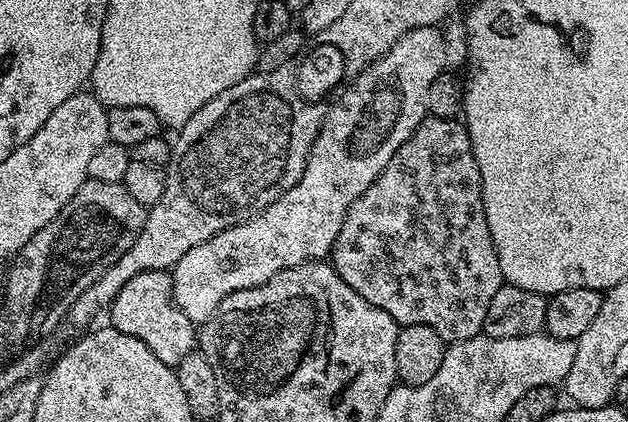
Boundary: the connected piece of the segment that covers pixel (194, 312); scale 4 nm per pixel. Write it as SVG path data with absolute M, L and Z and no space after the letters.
M436 25L407 31L379 59L366 65L362 73L354 76L340 90L341 98L328 106L299 183L291 187L291 191L279 195L279 199L275 199L275 203L268 205L259 215L235 227L227 227L227 231L219 231L219 235L207 239L207 243L199 243L199 247L191 247L191 251L179 259L179 263L171 270L172 295L173 302L179 311L183 311L183 315L187 315L187 319L194 323L209 321L227 295L259 287L279 271L287 271L305 261L319 261L332 254L339 227L343 227L343 219L351 203L355 203L355 199L359 199L359 195L363 195L363 191L375 183L383 167L391 163L395 151L399 151L407 139L411 139L419 123L429 113L427 95L431 91L431 83L435 83L435 79L439 79L439 75L447 69L445 41L441 38L441 31Z

